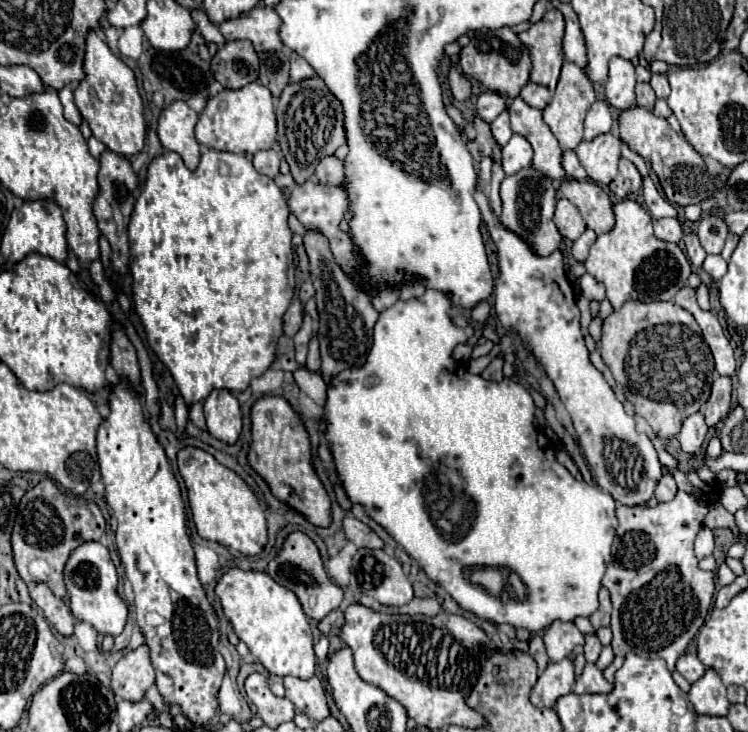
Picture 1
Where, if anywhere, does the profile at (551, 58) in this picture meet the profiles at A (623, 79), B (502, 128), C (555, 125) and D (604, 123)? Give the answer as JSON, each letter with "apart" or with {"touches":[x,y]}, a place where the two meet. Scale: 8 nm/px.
{"A":"apart","B":"apart","C":{"touches":[558,75]},"D":"apart"}

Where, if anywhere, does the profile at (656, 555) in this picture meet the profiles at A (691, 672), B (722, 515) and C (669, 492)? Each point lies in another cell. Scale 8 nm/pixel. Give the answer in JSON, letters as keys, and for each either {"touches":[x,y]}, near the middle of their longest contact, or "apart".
{"A":{"touches":[678,660]},"B":{"touches":[705,516]},"C":{"touches":[670,499]}}

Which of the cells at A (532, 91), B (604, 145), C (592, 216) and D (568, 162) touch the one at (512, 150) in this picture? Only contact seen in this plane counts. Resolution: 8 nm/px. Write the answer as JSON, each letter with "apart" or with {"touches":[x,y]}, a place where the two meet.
{"A":"apart","B":"apart","C":"apart","D":"apart"}

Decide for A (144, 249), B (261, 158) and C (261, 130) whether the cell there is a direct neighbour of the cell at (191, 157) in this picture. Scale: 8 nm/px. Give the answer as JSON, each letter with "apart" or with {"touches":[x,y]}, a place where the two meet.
{"A":{"touches":[183,160]},"B":"apart","C":{"touches":[195,134]}}

